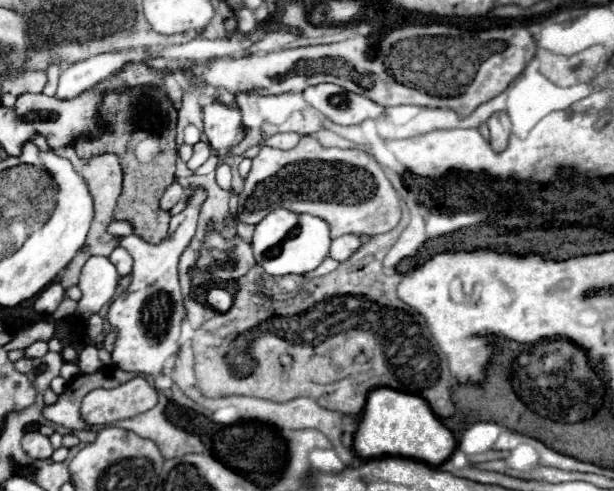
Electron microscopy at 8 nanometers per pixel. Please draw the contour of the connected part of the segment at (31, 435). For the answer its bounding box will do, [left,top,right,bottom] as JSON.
[21,432,53,460]

